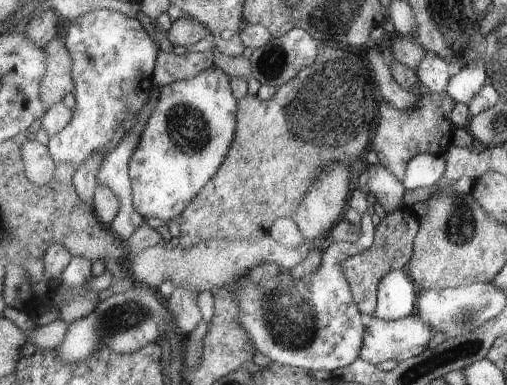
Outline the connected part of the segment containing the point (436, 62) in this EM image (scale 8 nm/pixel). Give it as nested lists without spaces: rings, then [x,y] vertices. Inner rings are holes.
[[[428,53],[422,62],[419,62],[416,72],[419,82],[430,91],[444,93],[455,70],[446,59],[434,53]]]

